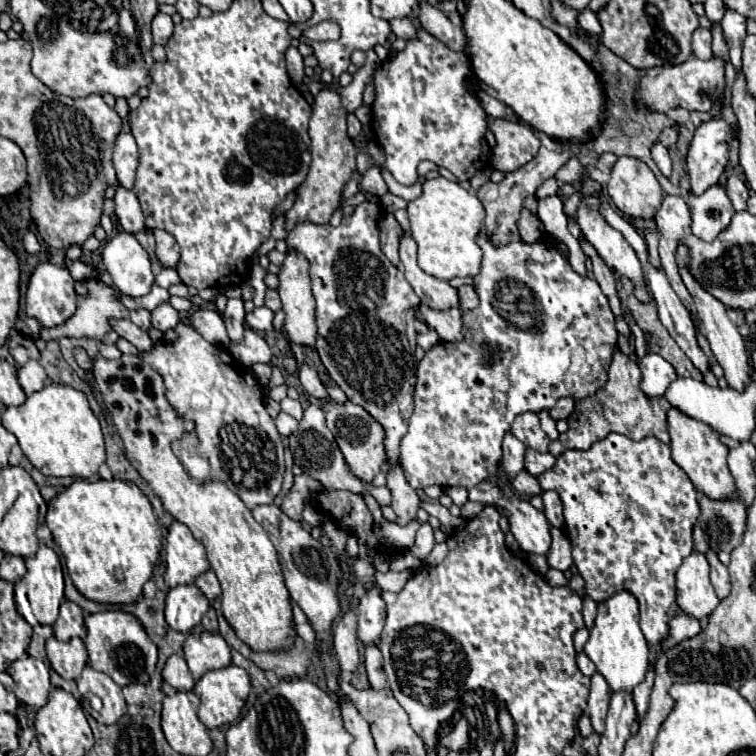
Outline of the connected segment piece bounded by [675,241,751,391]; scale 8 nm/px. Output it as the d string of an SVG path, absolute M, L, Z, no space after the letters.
M677 241L675 259L677 259L677 265L679 265L681 279L683 279L685 287L689 289L689 293L693 297L693 303L695 303L695 309L697 309L697 315L701 319L701 331L707 337L707 341L711 345L711 351L717 357L719 365L723 367L725 379L727 379L729 387L733 387L737 391L743 391L747 387L747 383L749 383L749 369L751 369L749 367L749 357L747 357L747 351L745 351L743 337L739 335L737 327L729 321L729 317L725 313L725 305L721 305L721 301L717 301L711 293L707 293L705 289L701 289L701 285L697 285L697 279L689 273L689 269L687 269L689 267L689 247L683 241Z

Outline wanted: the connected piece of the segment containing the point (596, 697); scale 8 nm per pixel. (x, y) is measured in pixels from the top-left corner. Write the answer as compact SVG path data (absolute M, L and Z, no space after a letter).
M595 673L591 677L591 693L589 693L589 701L587 701L587 715L591 717L593 729L595 733L603 733L605 731L605 717L607 717L607 707L609 707L609 685L605 685L605 677L601 677L601 673Z

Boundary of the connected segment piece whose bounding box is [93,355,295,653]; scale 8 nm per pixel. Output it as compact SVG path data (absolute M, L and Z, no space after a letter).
M121 355L121 359L107 361L103 357L95 359L95 379L99 393L103 397L105 407L109 409L113 423L117 427L117 433L125 447L125 457L131 461L131 465L139 471L139 475L149 483L149 487L161 497L163 507L181 523L185 523L191 533L203 541L207 549L207 559L211 563L211 569L215 571L219 583L221 583L221 607L227 623L233 627L237 637L247 643L253 651L287 651L293 647L291 637L293 631L293 615L291 615L291 597L285 589L285 577L281 577L281 565L277 559L277 549L273 547L269 535L265 529L251 517L251 511L243 505L243 501L227 489L223 483L203 483L197 485L179 459L171 451L171 441L181 437L183 431L191 431L193 423L183 421L177 417L173 407L165 399L165 387L161 377L139 357L135 355Z

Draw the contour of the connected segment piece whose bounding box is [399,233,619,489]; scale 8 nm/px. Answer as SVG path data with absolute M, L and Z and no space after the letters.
M479 233L477 237L477 245L483 249L483 263L481 263L481 271L479 275L473 277L473 285L475 291L479 295L479 307L477 309L469 309L463 313L463 339L461 341L439 341L437 345L433 345L431 349L425 351L425 357L419 361L417 365L417 383L415 383L415 411L409 419L409 431L407 435L401 439L401 467L405 471L407 483L413 489L425 489L429 485L441 485L441 487L465 487L471 489L475 485L479 485L481 481L485 481L487 477L495 475L499 471L501 465L501 437L503 433L507 433L513 425L513 419L519 413L525 411L547 411L551 409L559 399L563 397L573 397L575 401L581 401L593 393L597 393L599 389L605 387L607 383L607 369L609 363L613 361L613 353L617 347L617 329L615 329L615 317L609 309L607 297L601 293L601 287L595 279L587 277L587 275L579 275L573 271L569 259L551 245L551 241L547 237L543 237L537 243L525 243L525 241L511 241L509 245L493 245L489 233Z

